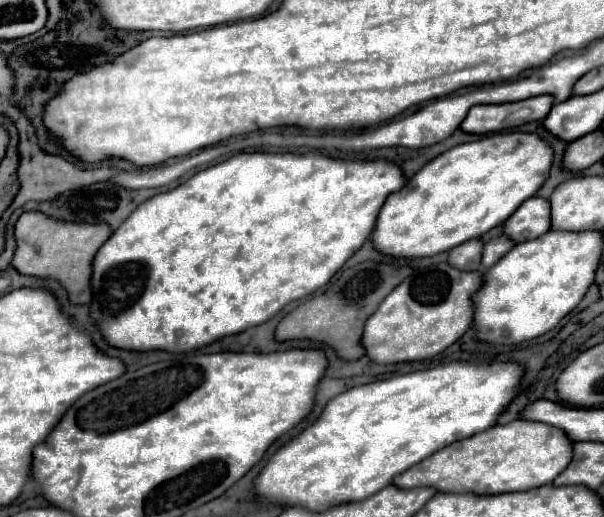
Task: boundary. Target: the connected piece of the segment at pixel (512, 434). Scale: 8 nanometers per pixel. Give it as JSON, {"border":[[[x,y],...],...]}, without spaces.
{"border":[[[516,419],[508,425],[494,425],[494,429],[488,429],[486,433],[478,433],[466,441],[456,441],[454,445],[448,445],[446,449],[430,455],[428,459],[420,461],[406,473],[398,475],[394,479],[394,485],[406,485],[406,489],[412,489],[414,485],[434,485],[438,491],[452,491],[452,493],[478,493],[478,495],[490,495],[490,493],[506,493],[506,491],[528,491],[532,487],[540,487],[544,483],[552,483],[566,465],[570,465],[572,457],[572,445],[574,441],[566,437],[562,429],[554,429],[546,423],[538,421],[524,421]]]}

